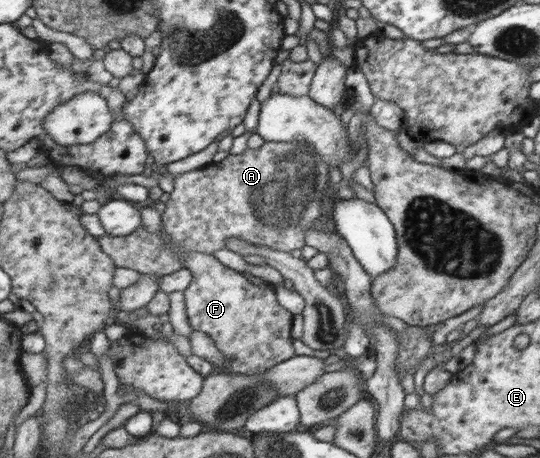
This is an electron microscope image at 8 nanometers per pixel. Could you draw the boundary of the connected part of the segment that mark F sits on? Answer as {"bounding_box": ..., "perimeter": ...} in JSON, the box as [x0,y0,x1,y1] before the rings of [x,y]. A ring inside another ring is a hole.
{"bounding_box":[172,247,297,375],"perimeter":[[[178,247],[172,251],[176,255],[183,256],[185,268],[193,272],[193,281],[184,291],[186,295],[187,315],[194,331],[206,333],[215,340],[217,347],[227,358],[227,367],[235,374],[255,375],[263,374],[279,363],[297,356],[293,347],[293,335],[291,327],[294,324],[294,313],[291,313],[278,300],[277,290],[270,284],[255,285],[251,283],[243,272],[229,269],[220,263],[217,258],[207,253],[184,253],[177,251]]]}

